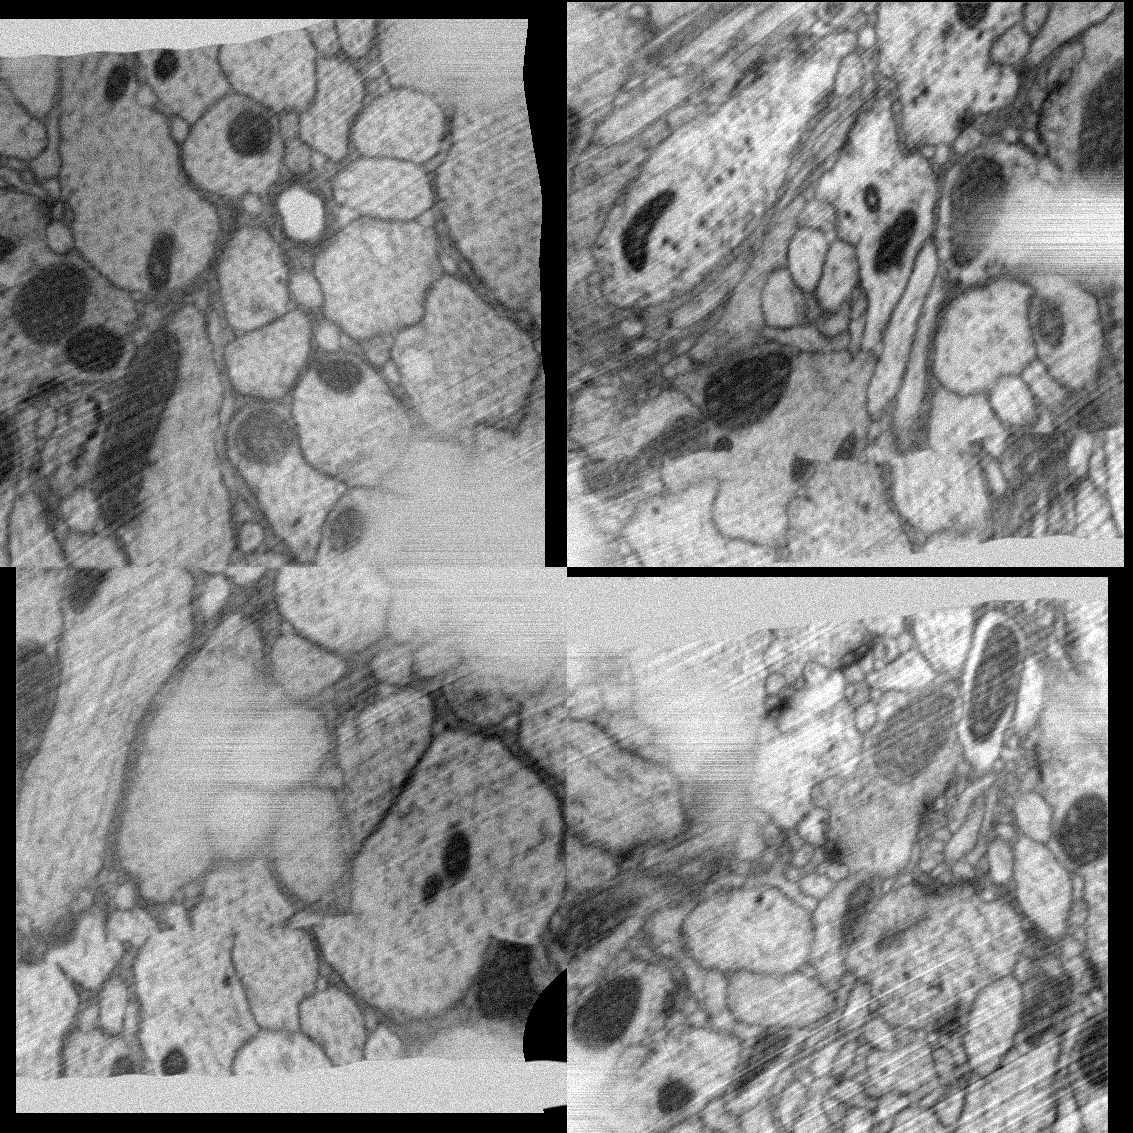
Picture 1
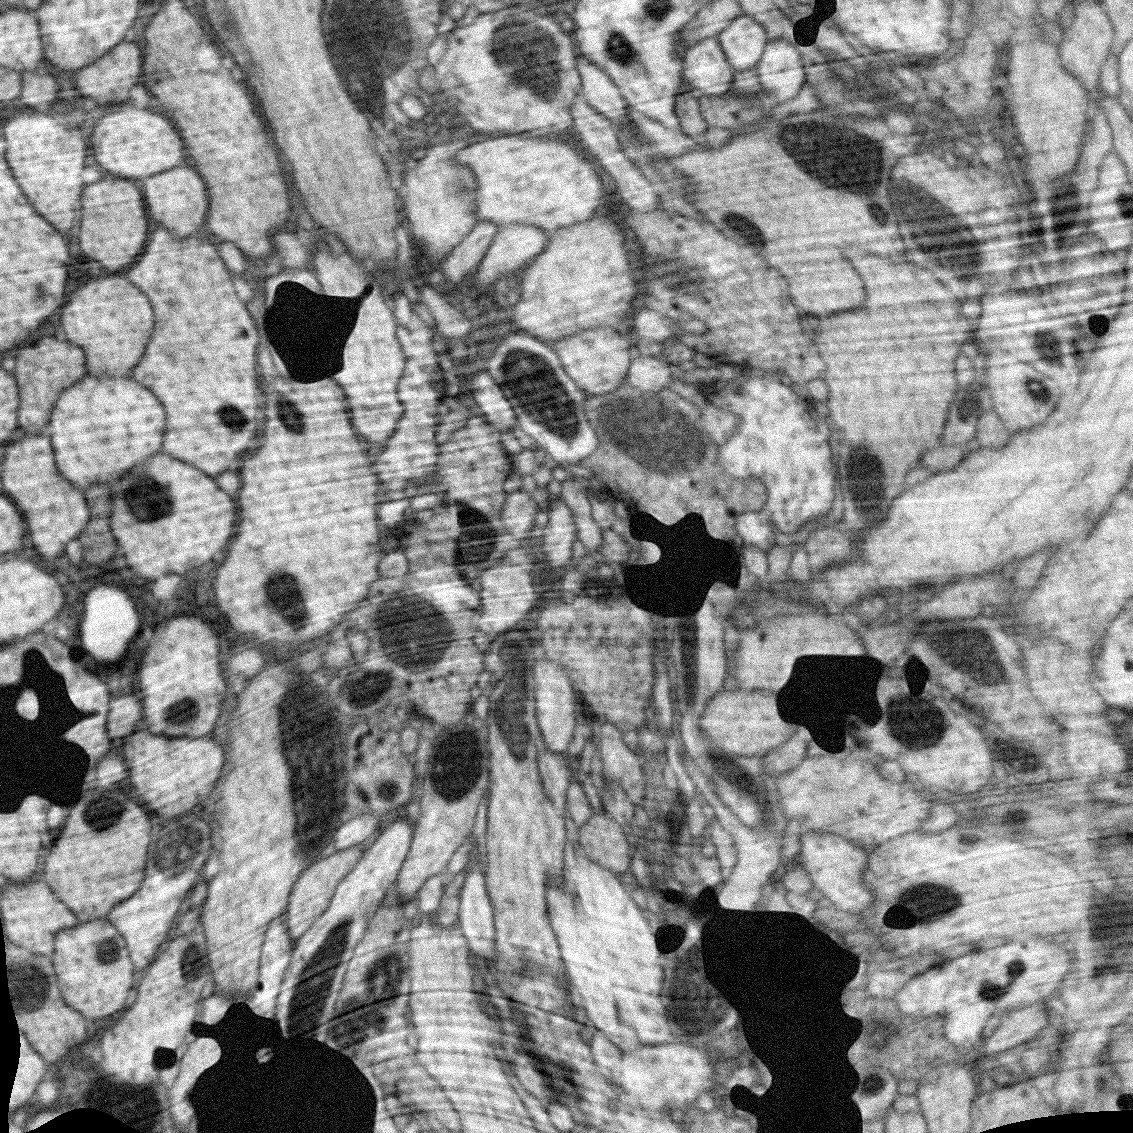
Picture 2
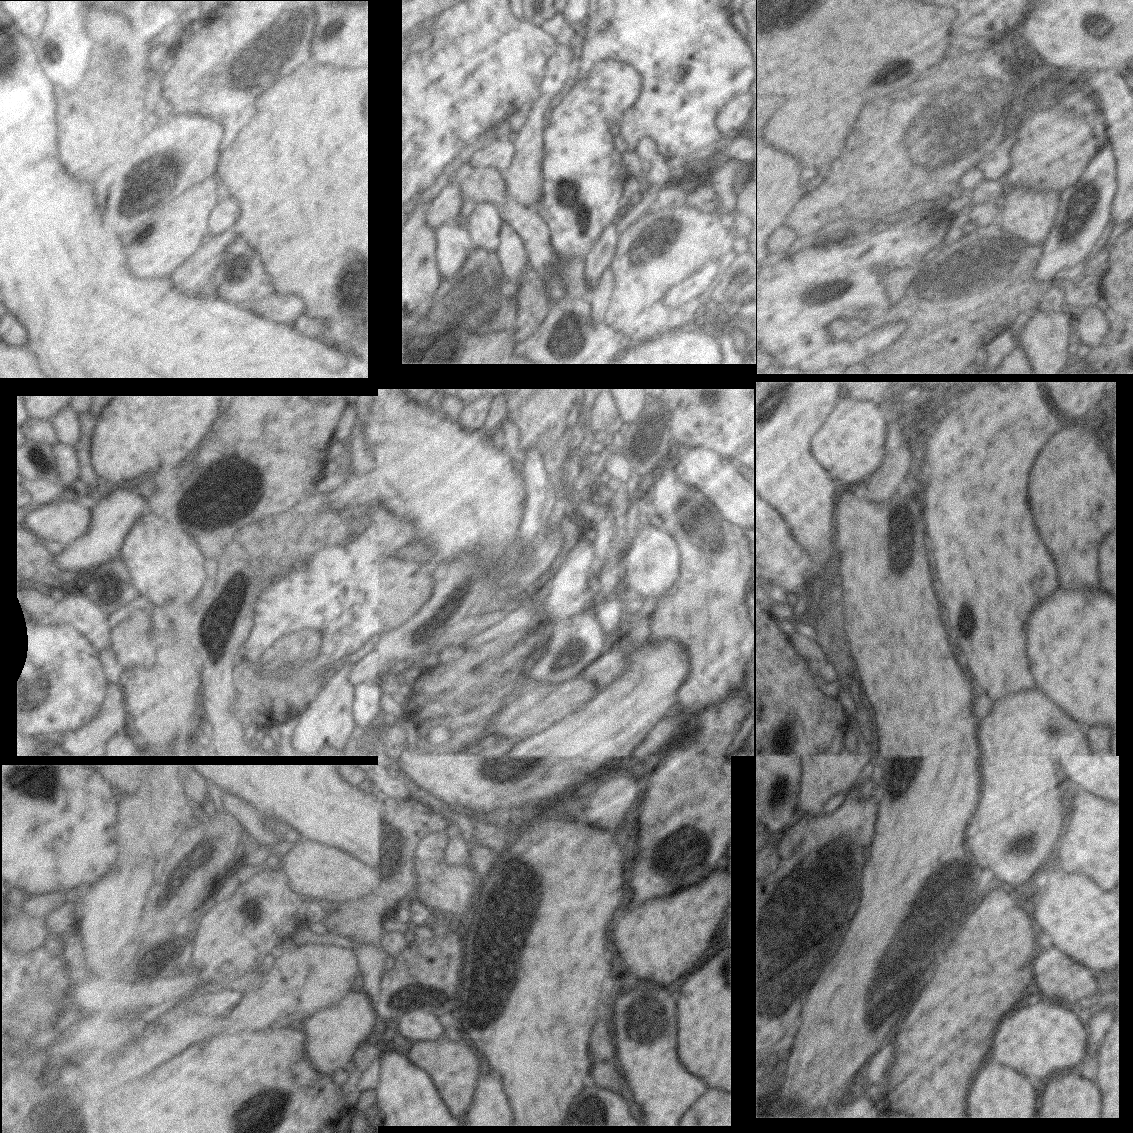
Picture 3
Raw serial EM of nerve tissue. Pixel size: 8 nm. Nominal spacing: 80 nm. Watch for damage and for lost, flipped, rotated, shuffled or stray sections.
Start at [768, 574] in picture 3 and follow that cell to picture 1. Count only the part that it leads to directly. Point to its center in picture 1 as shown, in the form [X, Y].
[13, 133]

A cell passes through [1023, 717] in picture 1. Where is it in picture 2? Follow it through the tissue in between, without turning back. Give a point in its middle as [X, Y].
[499, 412]

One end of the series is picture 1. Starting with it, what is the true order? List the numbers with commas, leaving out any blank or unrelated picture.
1, 2, 3

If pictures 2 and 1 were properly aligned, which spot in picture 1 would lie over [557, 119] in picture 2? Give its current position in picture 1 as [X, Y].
[958, 281]

